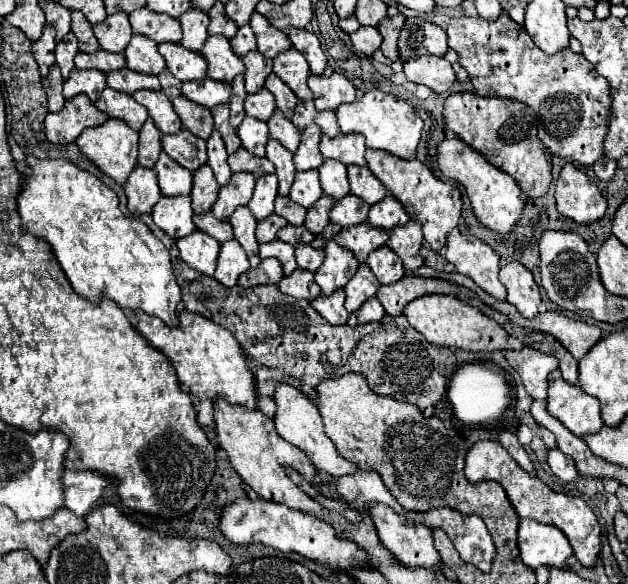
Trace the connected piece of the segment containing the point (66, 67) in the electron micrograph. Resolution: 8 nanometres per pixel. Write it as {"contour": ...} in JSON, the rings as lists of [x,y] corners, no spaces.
{"contour":[[[69,31],[61,43],[57,43],[57,49],[55,49],[55,57],[57,57],[57,65],[61,69],[61,75],[63,79],[69,77],[71,69],[73,69],[73,57],[75,53],[79,51],[79,45],[77,45],[77,39],[75,39],[75,33]]]}

